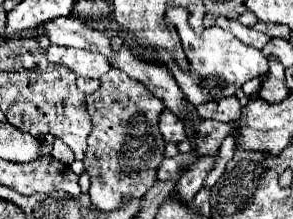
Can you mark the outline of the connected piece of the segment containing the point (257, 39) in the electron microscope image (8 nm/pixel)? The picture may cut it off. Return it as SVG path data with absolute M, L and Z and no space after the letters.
M219 17L217 19L217 25L231 31L237 39L241 39L245 45L251 45L255 49L263 49L265 43L269 43L269 35L267 33L261 33L261 31L255 31L251 27L245 27L243 23L237 23L235 19L225 19L225 17Z

